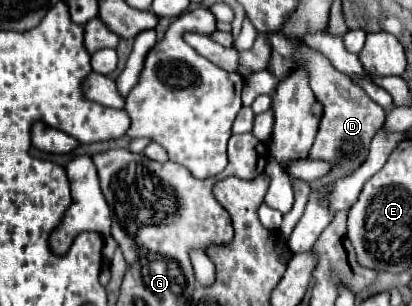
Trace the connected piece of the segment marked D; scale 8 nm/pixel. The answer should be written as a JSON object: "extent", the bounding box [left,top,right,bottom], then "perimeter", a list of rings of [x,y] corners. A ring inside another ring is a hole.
{"extent":[268,35,386,187],"perimeter":[[[268,35],[268,37],[272,43],[272,59],[270,59],[268,69],[280,81],[286,79],[294,69],[306,69],[308,79],[310,79],[310,89],[312,89],[314,97],[324,105],[324,115],[320,119],[318,135],[310,149],[310,159],[322,159],[322,161],[332,163],[332,173],[324,179],[310,183],[310,187],[324,187],[344,175],[350,175],[360,163],[364,163],[370,141],[386,119],[384,109],[378,103],[374,103],[364,93],[362,87],[358,87],[346,75],[336,71],[324,55],[310,51],[310,47],[306,47],[306,45],[292,43],[292,39],[286,39],[284,35]]]}

